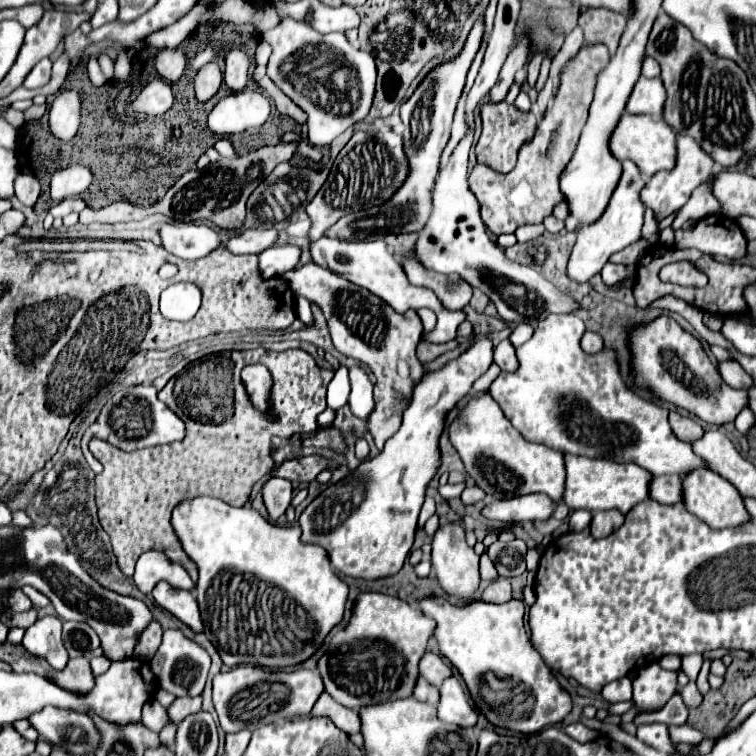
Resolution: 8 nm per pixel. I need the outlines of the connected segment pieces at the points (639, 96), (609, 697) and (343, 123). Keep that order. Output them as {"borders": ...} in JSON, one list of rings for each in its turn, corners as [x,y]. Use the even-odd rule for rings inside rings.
{"borders":[[[[639,76],[639,80],[637,80],[629,100],[627,100],[625,112],[651,114],[655,118],[661,118],[663,98],[665,98],[665,92],[663,92],[663,82],[659,78]]],[[[619,678],[619,680],[611,682],[611,684],[607,684],[601,694],[611,704],[627,702],[627,700],[631,700],[631,680],[629,678]]],[[[287,17],[269,30],[269,44],[273,52],[267,62],[267,76],[307,112],[309,142],[313,146],[331,144],[341,132],[369,114],[377,80],[375,58],[353,48],[345,34],[317,34],[309,24]]]]}

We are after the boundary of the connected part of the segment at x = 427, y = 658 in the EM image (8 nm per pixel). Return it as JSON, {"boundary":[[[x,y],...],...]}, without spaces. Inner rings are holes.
{"boundary":[[[427,650],[419,660],[419,674],[433,686],[439,686],[443,678],[451,676],[451,668],[439,654],[433,654],[431,650]]]}

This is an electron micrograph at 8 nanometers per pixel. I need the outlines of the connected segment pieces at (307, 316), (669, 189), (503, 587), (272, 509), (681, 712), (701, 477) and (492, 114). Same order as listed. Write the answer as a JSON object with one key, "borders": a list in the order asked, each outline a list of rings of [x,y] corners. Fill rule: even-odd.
{"borders":[[[[295,296],[295,310],[297,310],[299,320],[301,320],[305,326],[313,326],[315,318],[313,318],[313,314],[311,314],[311,308],[309,308],[307,298],[303,298],[303,296]]],[[[679,136],[677,138],[677,162],[673,170],[661,170],[657,174],[653,174],[649,178],[649,182],[643,186],[641,190],[641,202],[645,208],[655,212],[657,220],[663,220],[665,216],[669,216],[675,210],[681,210],[685,206],[685,202],[689,200],[691,192],[707,182],[713,174],[713,160],[699,148],[699,144],[695,144],[695,140],[691,140],[689,136]]],[[[493,580],[485,588],[481,600],[485,600],[485,602],[507,602],[507,600],[511,600],[511,584],[509,584],[509,580]]],[[[269,478],[263,486],[263,500],[265,500],[265,506],[267,506],[267,512],[269,512],[269,520],[275,522],[281,514],[285,514],[289,502],[291,502],[291,494],[293,488],[291,488],[291,482],[285,480],[285,478]]],[[[675,694],[663,710],[651,712],[651,716],[637,716],[635,724],[645,724],[645,722],[663,722],[663,724],[685,724],[687,720],[687,706],[681,700],[681,694]]],[[[695,468],[681,476],[681,496],[683,504],[689,512],[699,516],[709,528],[721,530],[721,528],[733,528],[749,520],[749,514],[743,506],[743,498],[735,490],[733,484],[729,484],[725,478],[721,478],[717,472],[707,468]]],[[[487,102],[481,106],[481,120],[483,120],[483,132],[475,146],[477,162],[487,164],[497,172],[509,172],[517,162],[519,148],[525,142],[529,142],[537,130],[537,120],[533,112],[519,112],[515,106],[509,106],[507,102],[499,104]]]]}

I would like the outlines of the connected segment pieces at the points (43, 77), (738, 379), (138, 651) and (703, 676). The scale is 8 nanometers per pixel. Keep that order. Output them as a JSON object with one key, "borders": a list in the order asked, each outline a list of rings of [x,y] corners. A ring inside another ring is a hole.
{"borders":[[[[49,58],[39,60],[39,62],[33,66],[33,70],[27,74],[23,86],[25,86],[25,88],[39,88],[39,86],[47,84],[49,72],[51,72],[51,60],[49,60]]],[[[727,360],[727,362],[717,362],[719,374],[721,378],[733,386],[733,388],[749,388],[751,386],[751,378],[747,376],[747,372],[743,372],[743,368],[735,362],[735,360]]],[[[151,620],[151,622],[147,624],[147,628],[139,634],[137,644],[135,644],[135,650],[133,650],[133,656],[135,656],[135,658],[149,660],[149,658],[153,656],[153,652],[159,648],[161,634],[163,634],[161,624],[159,624],[157,620]]],[[[710,659],[704,660],[701,670],[696,679],[696,686],[702,695],[705,695],[711,689],[708,682],[708,675],[710,673],[711,662],[712,660]]]]}

